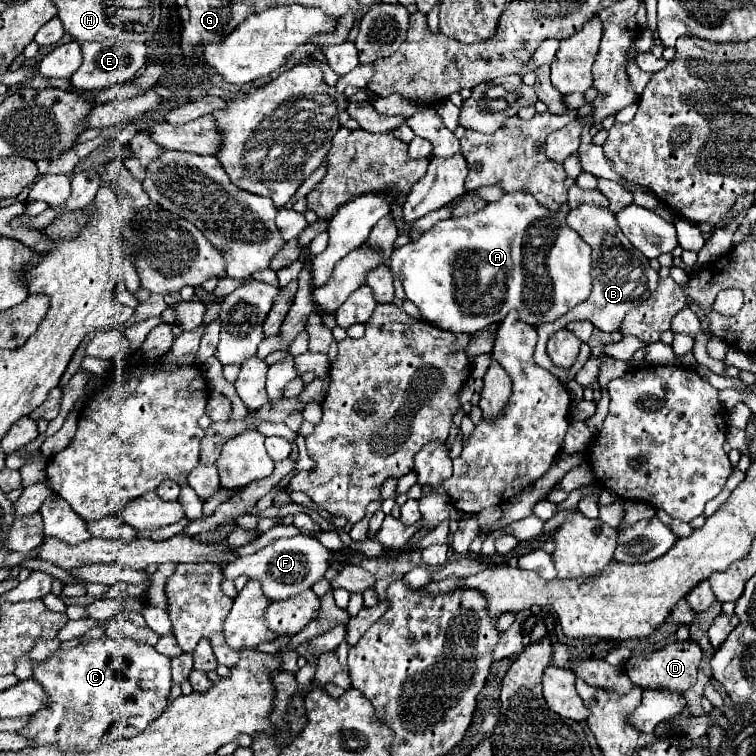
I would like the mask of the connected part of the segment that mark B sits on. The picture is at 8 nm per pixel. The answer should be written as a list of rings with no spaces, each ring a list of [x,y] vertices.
[[[579,205],[567,213],[567,225],[573,231],[577,231],[581,239],[589,243],[593,249],[593,291],[587,301],[577,305],[571,313],[567,313],[559,321],[551,325],[539,325],[538,341],[534,352],[535,362],[549,370],[563,383],[567,380],[569,369],[557,367],[551,362],[546,352],[547,339],[575,319],[587,319],[605,333],[619,331],[623,317],[631,309],[635,309],[635,305],[641,305],[643,301],[647,301],[647,297],[657,289],[657,283],[659,283],[659,273],[651,269],[649,259],[643,257],[643,253],[639,253],[639,249],[635,249],[629,243],[629,239],[619,231],[615,217],[609,209],[599,209],[595,205]]]

